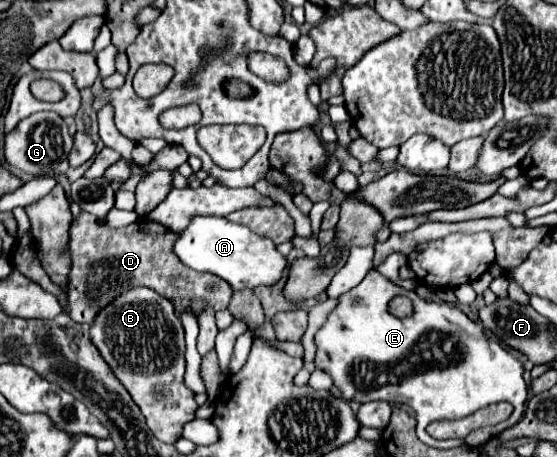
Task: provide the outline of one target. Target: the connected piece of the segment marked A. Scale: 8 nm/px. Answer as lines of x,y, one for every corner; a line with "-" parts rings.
195,217
191,225
179,231
179,241
175,243
177,257
195,271
209,271
225,279
235,291
255,289
255,287
273,287
277,285
289,261
277,251
277,245
267,239
251,233
245,225
229,223
225,217

